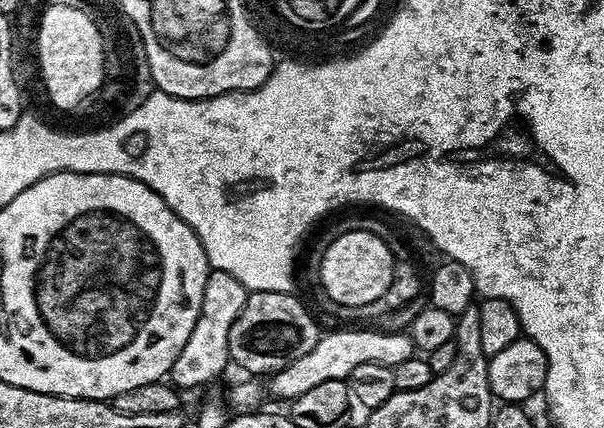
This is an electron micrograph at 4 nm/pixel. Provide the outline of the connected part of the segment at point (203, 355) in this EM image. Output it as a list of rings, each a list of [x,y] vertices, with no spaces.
[[[209,271],[206,290],[202,290],[202,306],[198,322],[194,322],[194,330],[190,330],[190,338],[186,338],[186,346],[182,346],[170,373],[171,383],[177,389],[200,387],[203,389],[216,382],[216,379],[223,374],[224,367],[229,367],[230,326],[234,326],[242,306],[246,306],[248,294],[248,289],[242,286],[242,282],[238,282],[238,278],[234,278],[234,274]]]

